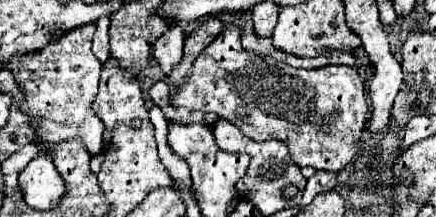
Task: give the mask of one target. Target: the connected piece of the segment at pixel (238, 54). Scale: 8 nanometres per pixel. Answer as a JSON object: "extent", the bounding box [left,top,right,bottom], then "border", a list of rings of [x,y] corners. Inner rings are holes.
{"extent":[172,25,368,171],"border":[[[224,25],[220,35],[194,59],[190,73],[178,85],[172,105],[216,113],[220,119],[236,125],[246,137],[254,141],[278,139],[290,147],[292,161],[300,167],[314,167],[326,171],[344,169],[358,153],[358,141],[368,117],[368,99],[360,73],[348,65],[326,65],[320,69],[290,67],[274,57],[262,57],[246,51],[240,43],[242,29],[238,25]]]}

